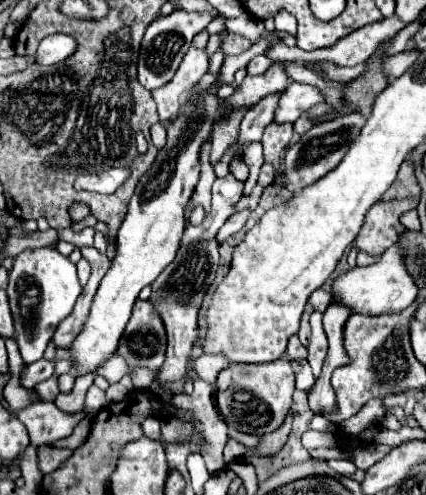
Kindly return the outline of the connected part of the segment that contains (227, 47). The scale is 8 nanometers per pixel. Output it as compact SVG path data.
M227 34L225 40L223 40L223 52L229 56L229 54L241 54L249 48L251 44L245 42L245 38L241 38L239 34Z

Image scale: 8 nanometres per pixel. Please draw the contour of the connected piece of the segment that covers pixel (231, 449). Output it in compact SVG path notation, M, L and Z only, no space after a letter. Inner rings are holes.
M229 438L229 442L227 442L227 446L224 448L224 461L225 465L233 462L233 460L239 460L239 458L243 458L246 455L245 446L241 446L239 442L235 442L235 440L231 440Z

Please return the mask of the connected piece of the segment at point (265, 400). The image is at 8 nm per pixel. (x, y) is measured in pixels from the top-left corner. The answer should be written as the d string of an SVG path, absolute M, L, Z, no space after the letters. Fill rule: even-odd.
M275 360L269 364L231 364L221 370L215 382L217 408L227 426L247 434L269 434L277 430L291 410L291 396L295 390L295 374L289 360Z

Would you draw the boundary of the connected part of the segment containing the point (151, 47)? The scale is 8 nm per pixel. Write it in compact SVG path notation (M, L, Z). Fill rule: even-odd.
M175 10L171 16L161 16L151 26L147 26L147 32L141 42L141 52L139 52L139 82L147 90L157 90L157 88L165 86L175 76L175 72L177 72L185 52L189 50L195 34L205 30L207 24L215 18L219 18L219 14Z

